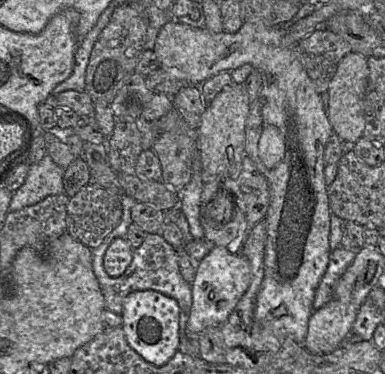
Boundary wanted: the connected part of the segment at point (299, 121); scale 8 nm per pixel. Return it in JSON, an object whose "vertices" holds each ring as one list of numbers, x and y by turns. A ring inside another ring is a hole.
{"vertices":[[173,19,166,23,160,30,154,45,154,52,160,62,161,68,166,70,169,75,187,82,191,85,200,86,207,79,221,73,231,72,244,64,250,64,254,70,258,71,262,76,262,85,257,94,256,99,250,105,250,111,246,120,245,128,245,154,248,155,256,164,260,172,266,177,270,188,270,202,265,219,267,220,267,232,264,254,264,276,261,283,259,293,257,295,256,306,254,310,254,318,256,322,264,329,270,331,277,338,292,339,298,343,303,343,307,331,308,322,311,314,314,311,313,302,316,290,321,282,321,279,326,272,329,255,331,252,329,245,330,235,330,221,332,211,330,209,327,186,324,177,324,150,331,136,336,135,328,120,327,113,323,106,322,94,319,94,305,72,301,62,297,58,294,47,284,46,283,37,287,27,267,27,262,23,244,22,242,27,236,33,214,33,207,28,197,28,190,25,183,24,178,20]]}

